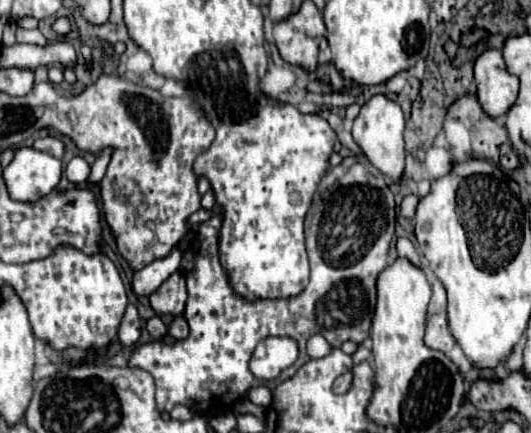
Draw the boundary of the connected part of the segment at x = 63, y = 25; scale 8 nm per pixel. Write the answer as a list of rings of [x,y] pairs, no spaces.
[[[60,16],[60,18],[54,20],[52,30],[56,30],[60,36],[66,36],[66,34],[72,32],[72,20],[68,16]]]

